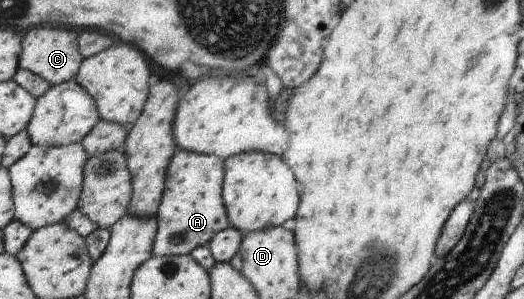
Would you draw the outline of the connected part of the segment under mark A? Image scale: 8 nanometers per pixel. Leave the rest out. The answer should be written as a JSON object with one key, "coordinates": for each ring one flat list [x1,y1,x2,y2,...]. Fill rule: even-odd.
{"coordinates":[[178,149,170,163,167,178,163,203,157,217,159,227,153,248,154,256,191,255,198,247,209,246,218,233,232,227,223,197,224,160]]}

